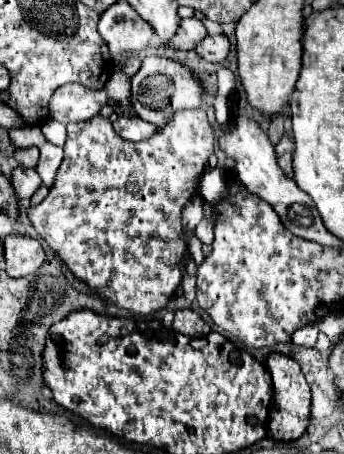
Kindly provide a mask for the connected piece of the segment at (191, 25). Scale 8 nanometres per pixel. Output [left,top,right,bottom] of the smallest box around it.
[165,18,207,50]

